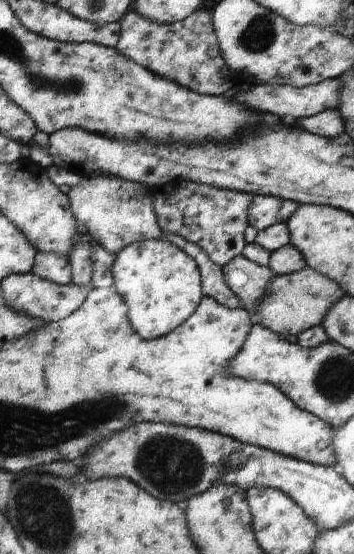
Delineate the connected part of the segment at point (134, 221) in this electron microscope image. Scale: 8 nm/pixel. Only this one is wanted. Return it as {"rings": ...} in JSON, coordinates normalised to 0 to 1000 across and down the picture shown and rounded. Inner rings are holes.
{"rings":[[[234,318],[215,334],[181,341],[203,388],[240,410],[302,455],[331,458],[347,446],[379,437],[460,430],[446,413],[424,354],[424,339],[316,318]]]}

